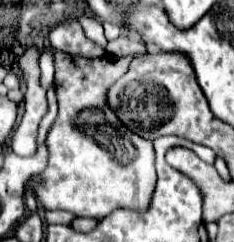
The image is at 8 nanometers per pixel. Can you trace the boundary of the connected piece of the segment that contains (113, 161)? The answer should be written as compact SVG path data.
M54 49L54 85L58 97L58 117L54 119L48 137L48 167L40 173L40 183L34 187L34 193L44 209L62 209L70 211L76 217L92 217L102 221L114 209L132 209L144 213L150 207L152 193L156 189L156 169L154 169L154 149L152 141L134 135L128 127L122 127L120 119L106 107L106 87L116 83L130 65L132 57L112 59L108 55L86 59L80 55L70 55Z

